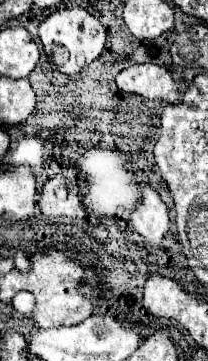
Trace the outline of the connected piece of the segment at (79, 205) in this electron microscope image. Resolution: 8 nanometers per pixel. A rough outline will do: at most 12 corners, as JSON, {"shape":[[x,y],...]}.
{"shape":[[47,179],[37,206],[47,216],[85,216],[79,186]]}

